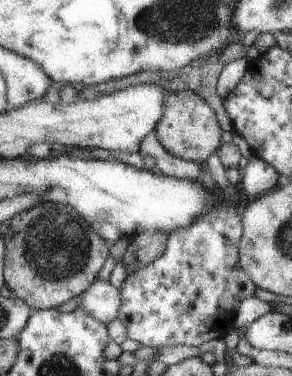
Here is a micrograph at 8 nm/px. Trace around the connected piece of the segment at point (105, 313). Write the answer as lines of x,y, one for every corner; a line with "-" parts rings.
96,280
88,290
83,290
80,295
79,308
90,314
92,318
107,324
118,316
120,306
119,290
116,290
106,280

